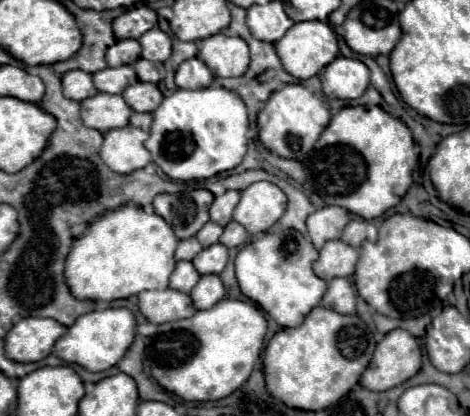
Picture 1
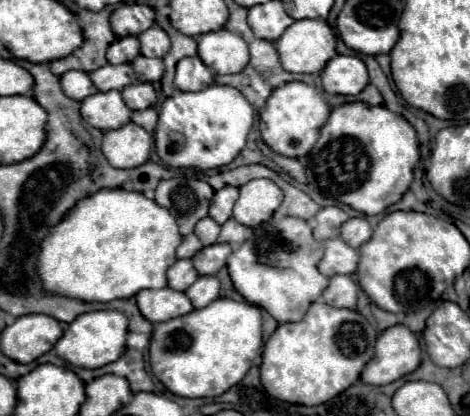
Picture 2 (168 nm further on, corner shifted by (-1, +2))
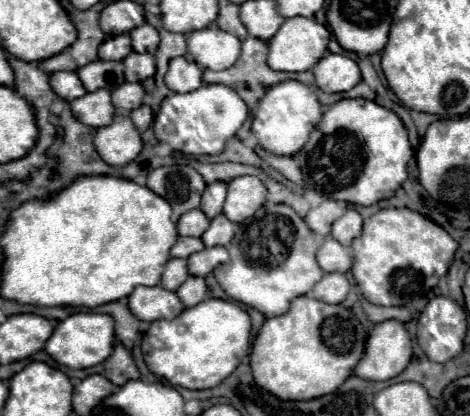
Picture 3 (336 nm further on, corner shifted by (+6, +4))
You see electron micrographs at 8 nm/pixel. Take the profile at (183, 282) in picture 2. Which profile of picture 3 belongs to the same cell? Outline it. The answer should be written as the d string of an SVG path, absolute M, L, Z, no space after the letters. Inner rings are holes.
M170 258L164 266L164 272L162 272L162 282L160 286L162 288L168 288L168 290L178 290L184 280L188 278L188 268L186 268L186 260L180 260L180 258Z

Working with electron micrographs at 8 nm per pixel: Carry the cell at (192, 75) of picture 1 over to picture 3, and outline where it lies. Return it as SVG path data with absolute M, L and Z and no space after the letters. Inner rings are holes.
M180 56L172 60L166 72L166 86L174 92L192 92L202 86L202 70L196 62Z

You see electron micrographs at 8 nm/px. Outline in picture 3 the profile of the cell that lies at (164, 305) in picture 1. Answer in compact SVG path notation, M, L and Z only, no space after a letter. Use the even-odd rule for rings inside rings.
M138 286L128 296L128 300L130 300L128 306L132 314L144 322L154 322L160 318L172 320L184 310L184 304L180 302L180 298L174 292L164 290L162 286L152 286L152 288Z

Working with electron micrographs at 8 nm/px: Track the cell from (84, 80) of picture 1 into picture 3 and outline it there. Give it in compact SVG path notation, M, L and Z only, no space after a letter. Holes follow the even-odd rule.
M54 72L50 76L50 84L52 84L52 90L68 102L86 94L86 88L80 84L80 78L76 76L76 72Z

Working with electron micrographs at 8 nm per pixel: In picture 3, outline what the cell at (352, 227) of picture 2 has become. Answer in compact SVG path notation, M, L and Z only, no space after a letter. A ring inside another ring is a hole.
M348 210L342 218L338 218L332 224L332 238L336 238L340 244L350 246L354 238L362 234L362 216L356 210Z

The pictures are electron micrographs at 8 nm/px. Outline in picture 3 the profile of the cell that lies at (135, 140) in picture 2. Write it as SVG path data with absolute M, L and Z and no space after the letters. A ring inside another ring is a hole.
M116 114L110 126L98 128L94 146L106 164L124 166L140 154L142 138L128 116Z

